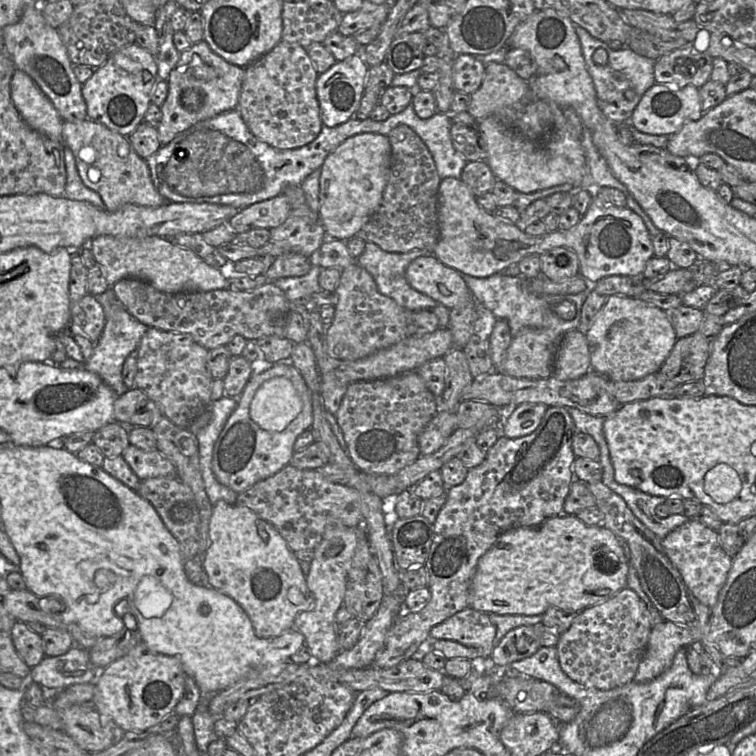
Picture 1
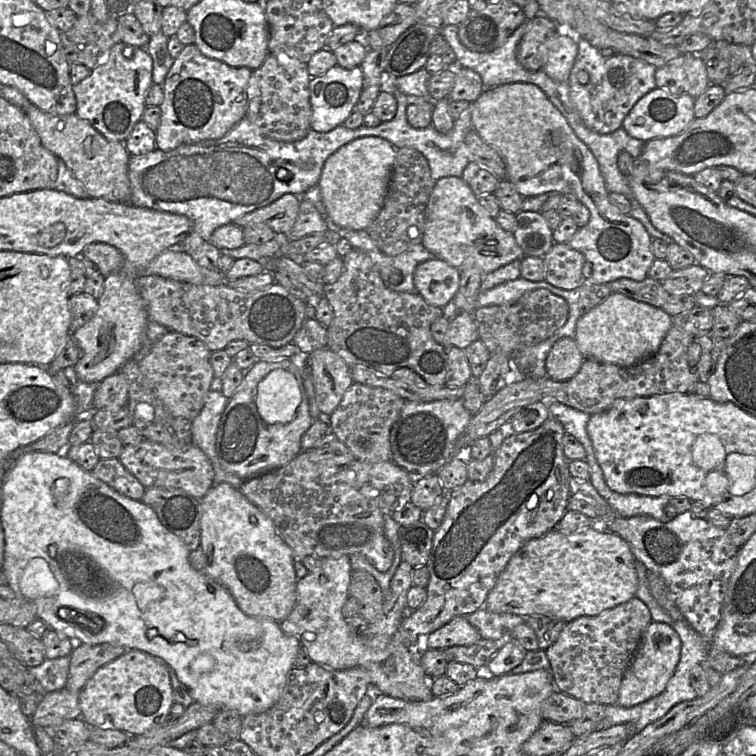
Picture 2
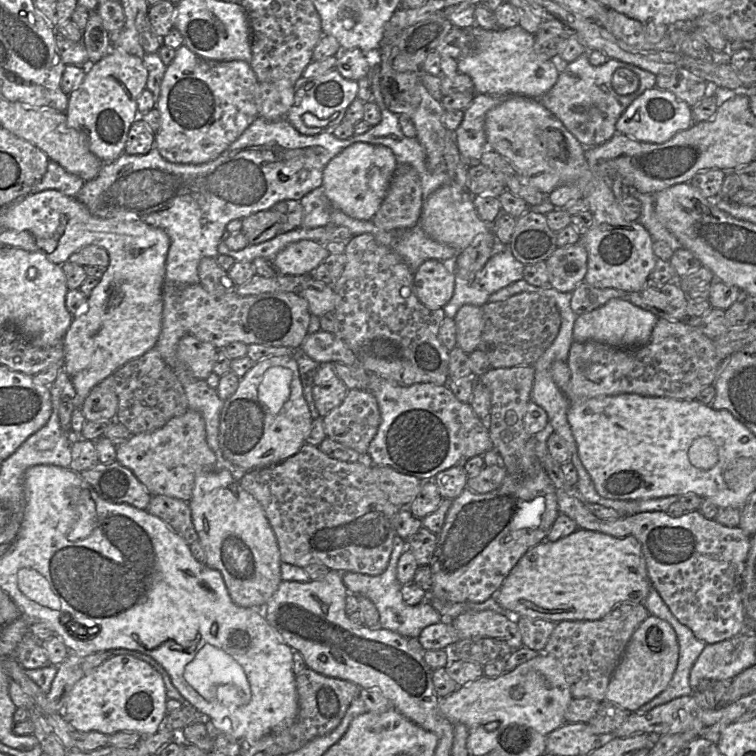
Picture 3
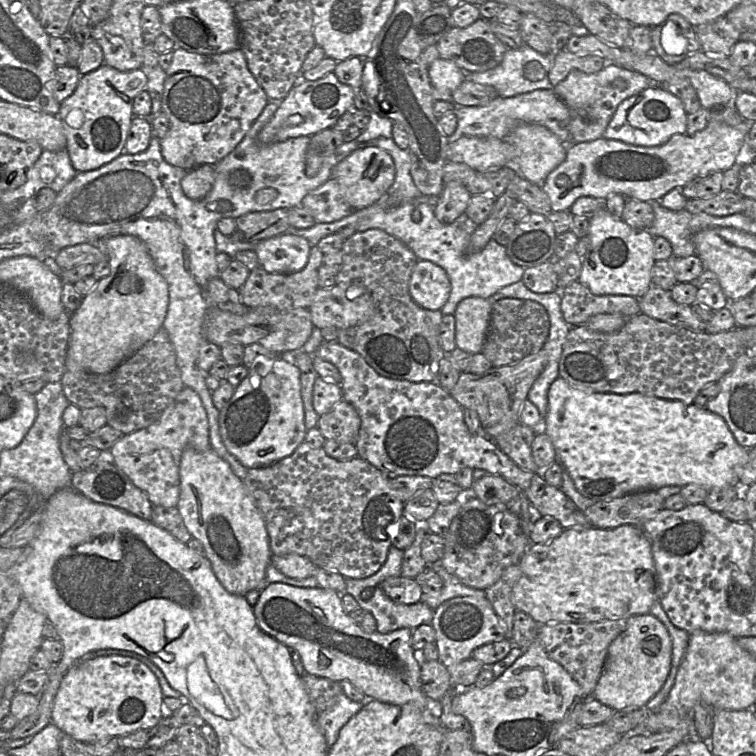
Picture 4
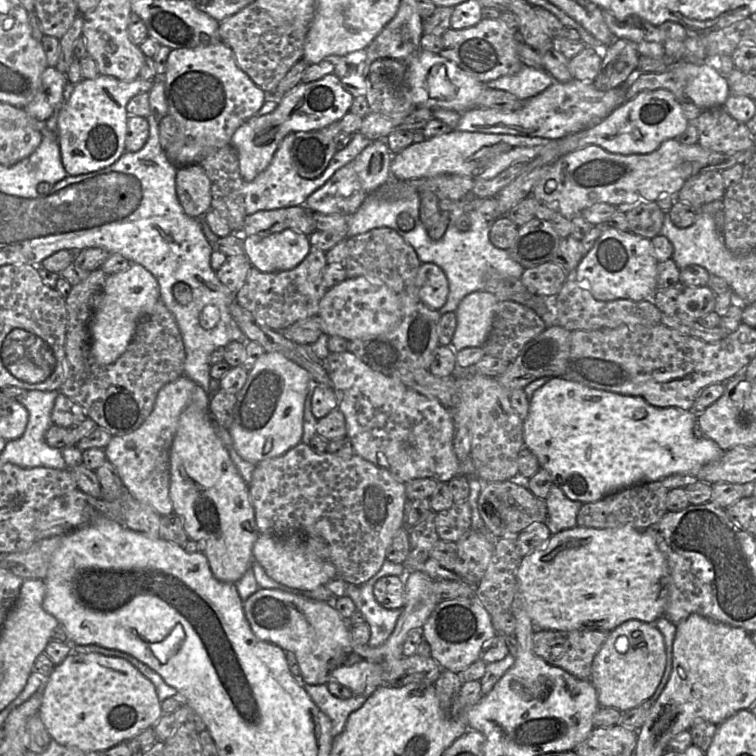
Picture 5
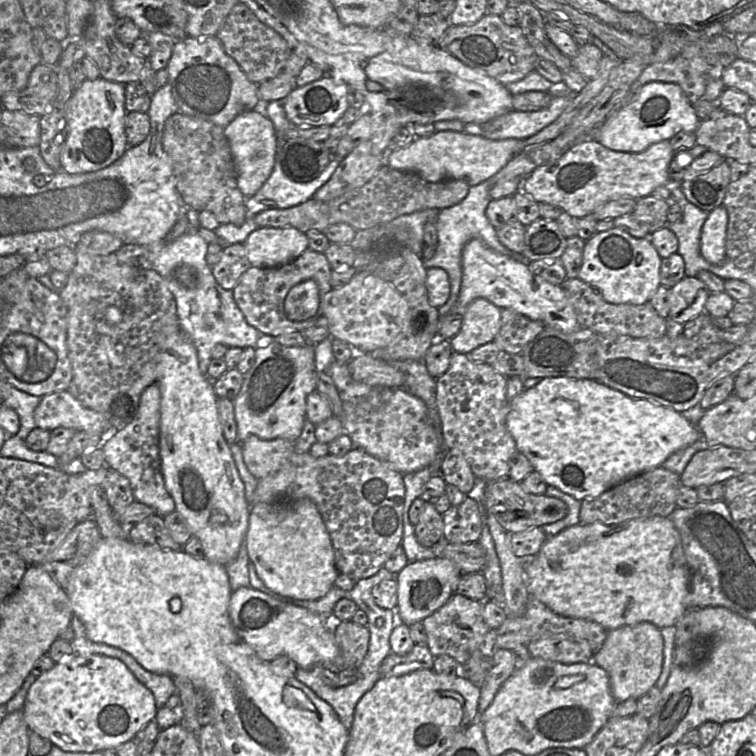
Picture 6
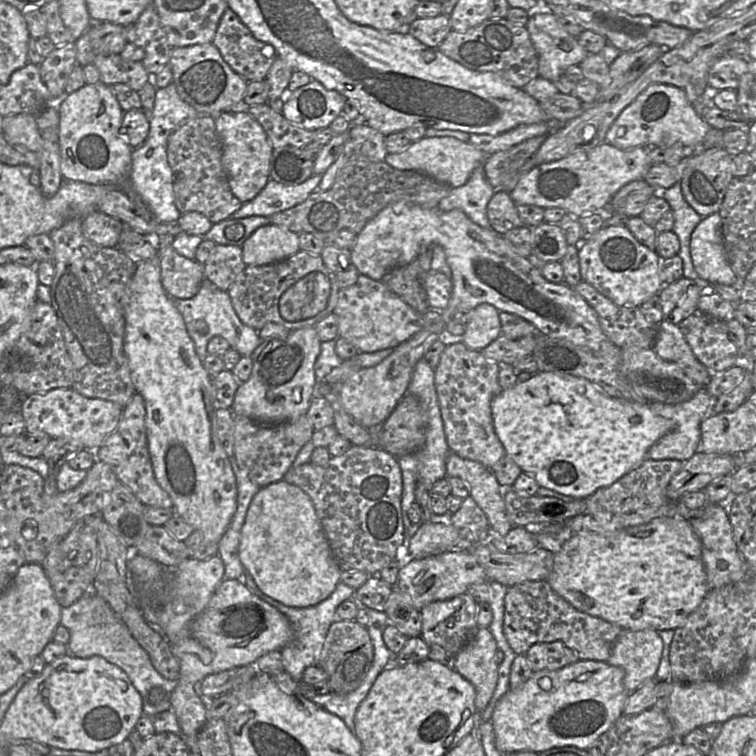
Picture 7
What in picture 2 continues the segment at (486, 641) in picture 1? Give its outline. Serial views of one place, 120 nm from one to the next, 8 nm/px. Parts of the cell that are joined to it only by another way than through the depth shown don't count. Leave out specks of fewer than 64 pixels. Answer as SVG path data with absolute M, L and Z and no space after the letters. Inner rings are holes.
M457 616L428 634L427 645L430 649L444 650L451 646L473 645L481 639L478 630L465 616Z

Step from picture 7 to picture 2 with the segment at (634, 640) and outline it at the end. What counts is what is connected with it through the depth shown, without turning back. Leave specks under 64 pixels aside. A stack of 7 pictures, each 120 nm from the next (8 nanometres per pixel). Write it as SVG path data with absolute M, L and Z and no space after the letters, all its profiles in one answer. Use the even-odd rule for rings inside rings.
M652 620L643 632L633 658L624 673L617 704L632 707L660 694L675 672L680 653L679 634L669 624Z

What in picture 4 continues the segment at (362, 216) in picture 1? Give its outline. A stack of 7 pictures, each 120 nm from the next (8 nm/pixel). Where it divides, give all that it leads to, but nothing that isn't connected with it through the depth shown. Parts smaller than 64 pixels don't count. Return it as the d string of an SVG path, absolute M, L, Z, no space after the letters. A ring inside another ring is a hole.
M365 147L336 164L331 178L337 181L341 194L351 208L360 210L378 202L387 193L395 179L395 165L386 151L378 147Z

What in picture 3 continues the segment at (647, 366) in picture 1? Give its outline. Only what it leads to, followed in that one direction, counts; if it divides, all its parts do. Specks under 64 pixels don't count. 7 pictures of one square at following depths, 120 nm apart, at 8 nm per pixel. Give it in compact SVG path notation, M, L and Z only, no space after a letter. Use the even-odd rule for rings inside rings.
M614 298L603 306L577 316L573 326L573 341L595 341L617 348L634 348L646 344L658 317L628 300Z

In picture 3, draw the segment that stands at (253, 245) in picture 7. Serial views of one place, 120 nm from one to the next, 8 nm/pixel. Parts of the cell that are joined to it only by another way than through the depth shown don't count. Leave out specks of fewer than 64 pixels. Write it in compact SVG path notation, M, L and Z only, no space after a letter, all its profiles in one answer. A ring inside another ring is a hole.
M300 240L281 250L272 263L282 275L310 274L329 254L320 242Z

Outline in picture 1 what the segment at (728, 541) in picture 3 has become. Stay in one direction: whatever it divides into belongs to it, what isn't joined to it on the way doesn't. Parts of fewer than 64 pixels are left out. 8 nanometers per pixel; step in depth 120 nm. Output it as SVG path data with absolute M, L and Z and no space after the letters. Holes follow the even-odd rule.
M691 518L663 538L661 545L665 555L681 574L686 587L702 604L712 609L726 583L733 560L721 547L718 532L697 518Z

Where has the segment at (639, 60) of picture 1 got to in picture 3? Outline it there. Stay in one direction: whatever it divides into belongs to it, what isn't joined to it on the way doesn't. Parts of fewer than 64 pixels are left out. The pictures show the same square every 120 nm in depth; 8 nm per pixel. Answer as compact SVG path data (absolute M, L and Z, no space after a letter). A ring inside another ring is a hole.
M586 52L566 66L548 92L534 99L558 118L584 147L589 148L598 146L613 137L616 132L616 123L626 108L645 90L654 88L655 85L656 75L649 71L616 59L608 59L602 65L593 66Z

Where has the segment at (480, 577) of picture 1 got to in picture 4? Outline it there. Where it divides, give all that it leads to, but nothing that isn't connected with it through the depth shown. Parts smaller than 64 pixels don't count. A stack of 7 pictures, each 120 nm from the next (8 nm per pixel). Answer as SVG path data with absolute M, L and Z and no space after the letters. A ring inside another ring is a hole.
M641 526L567 528L548 543L530 544L519 564L521 575L512 590L512 603L539 624L630 618L649 613L658 600L651 542Z

